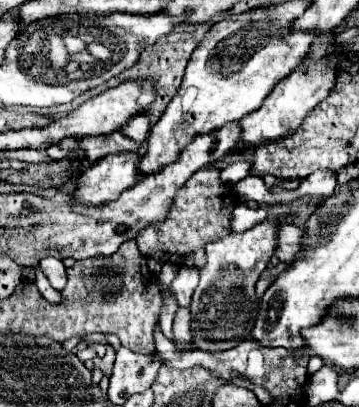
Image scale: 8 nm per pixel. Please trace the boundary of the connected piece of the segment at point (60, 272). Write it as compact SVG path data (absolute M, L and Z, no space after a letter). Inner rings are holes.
M43 258L39 262L39 268L47 276L47 280L51 282L51 286L55 290L63 290L65 288L67 272L65 272L65 266L63 266L63 262L59 258Z

